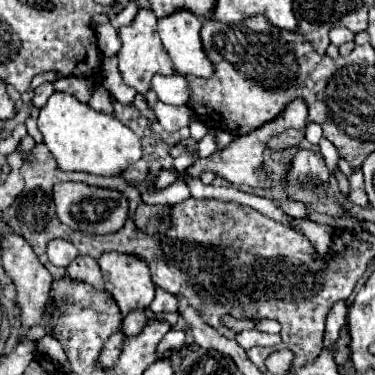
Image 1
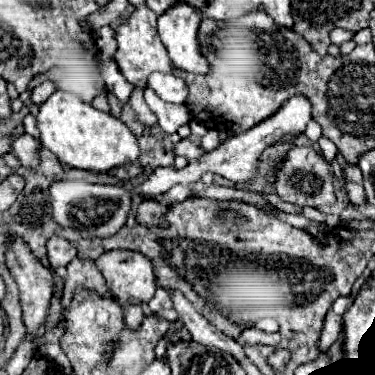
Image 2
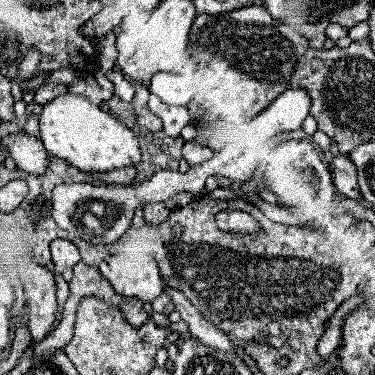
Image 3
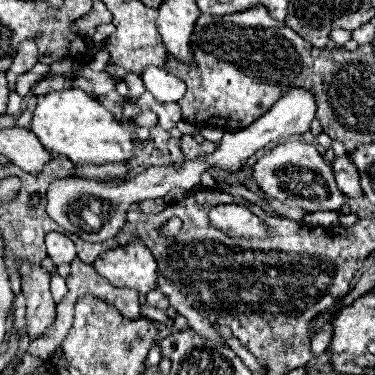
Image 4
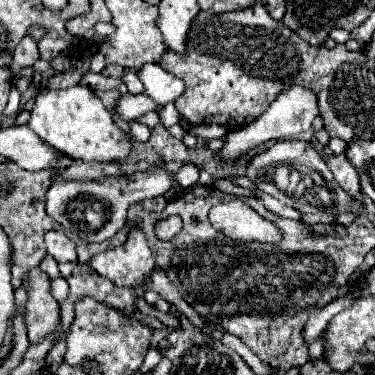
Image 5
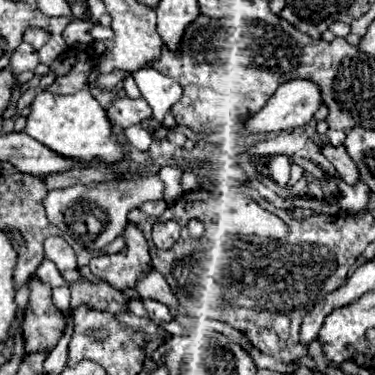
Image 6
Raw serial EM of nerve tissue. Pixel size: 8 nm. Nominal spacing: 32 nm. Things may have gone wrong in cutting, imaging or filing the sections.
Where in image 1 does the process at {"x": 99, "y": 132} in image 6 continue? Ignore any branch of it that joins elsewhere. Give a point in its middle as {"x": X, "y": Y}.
{"x": 83, "y": 140}

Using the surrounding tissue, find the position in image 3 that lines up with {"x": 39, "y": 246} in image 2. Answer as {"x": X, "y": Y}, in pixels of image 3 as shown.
{"x": 43, "y": 250}

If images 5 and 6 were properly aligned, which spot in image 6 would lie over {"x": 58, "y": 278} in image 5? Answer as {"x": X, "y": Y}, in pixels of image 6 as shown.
{"x": 57, "y": 284}

